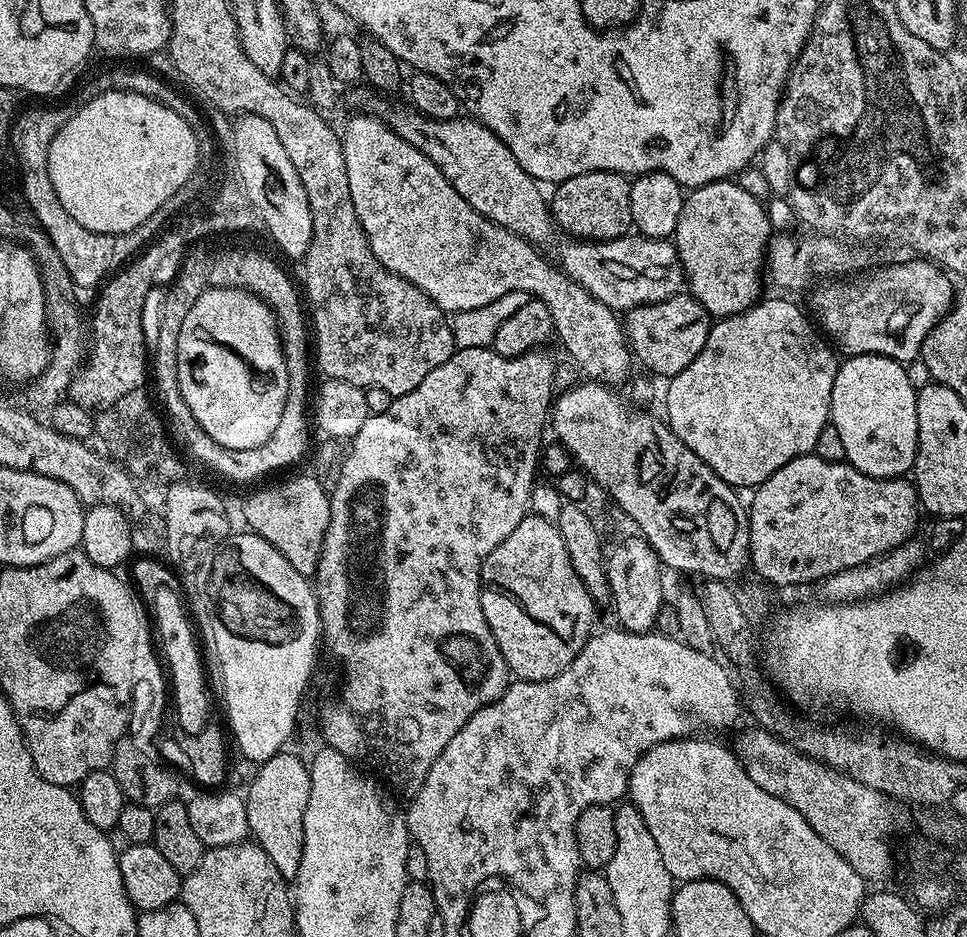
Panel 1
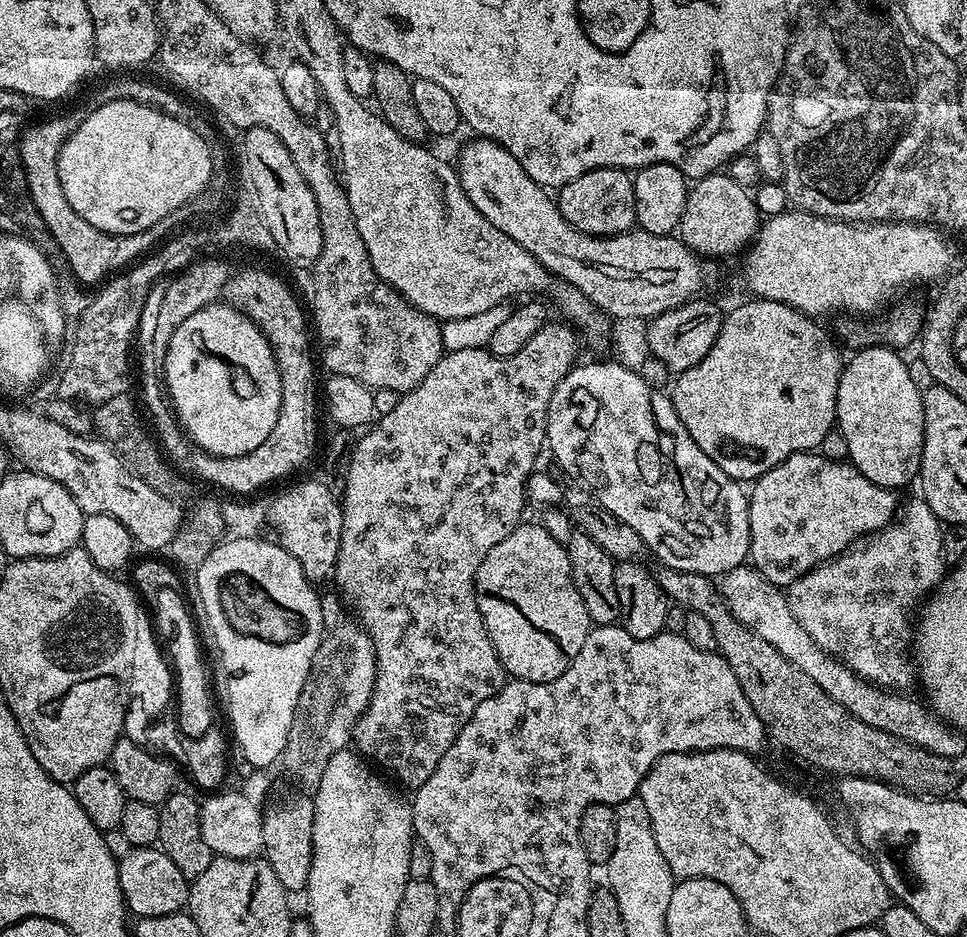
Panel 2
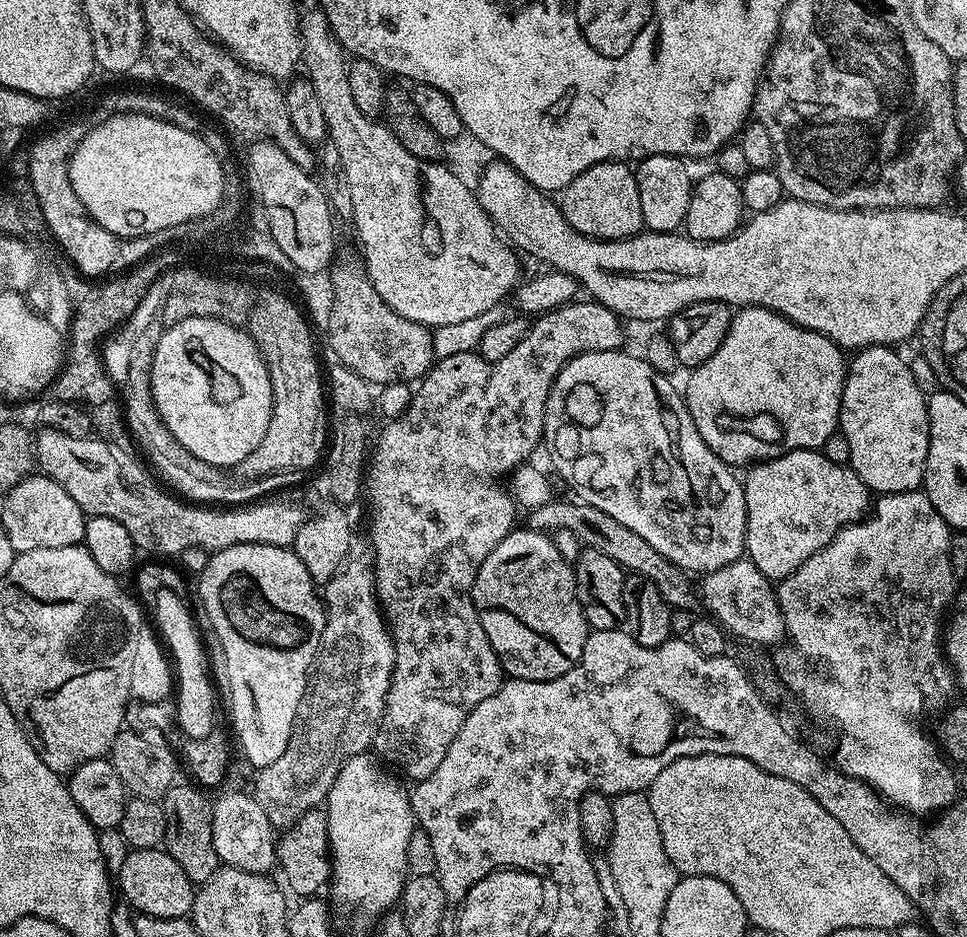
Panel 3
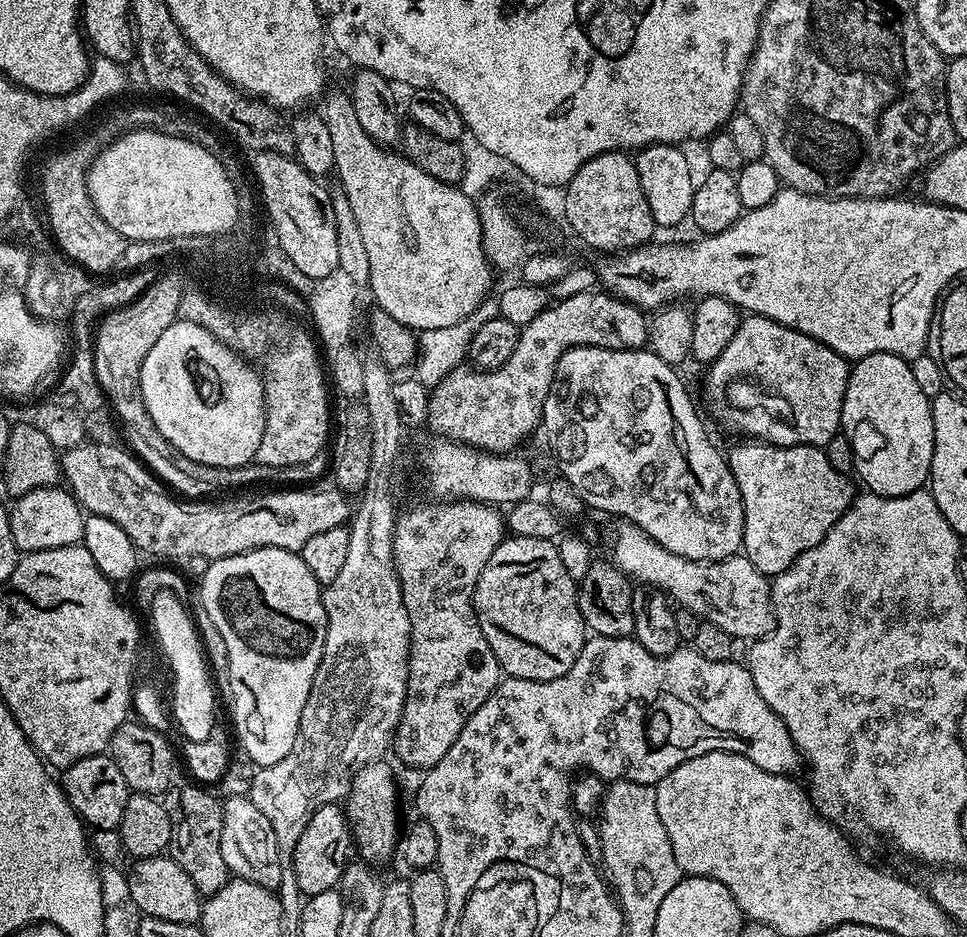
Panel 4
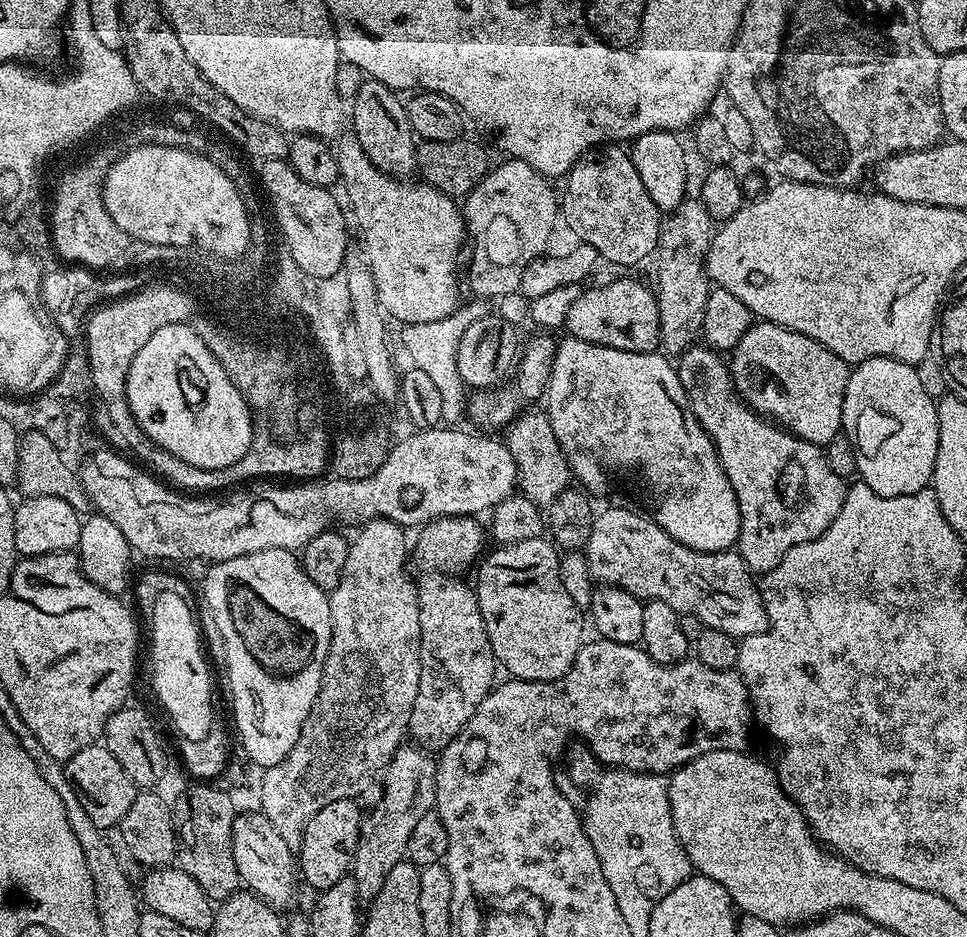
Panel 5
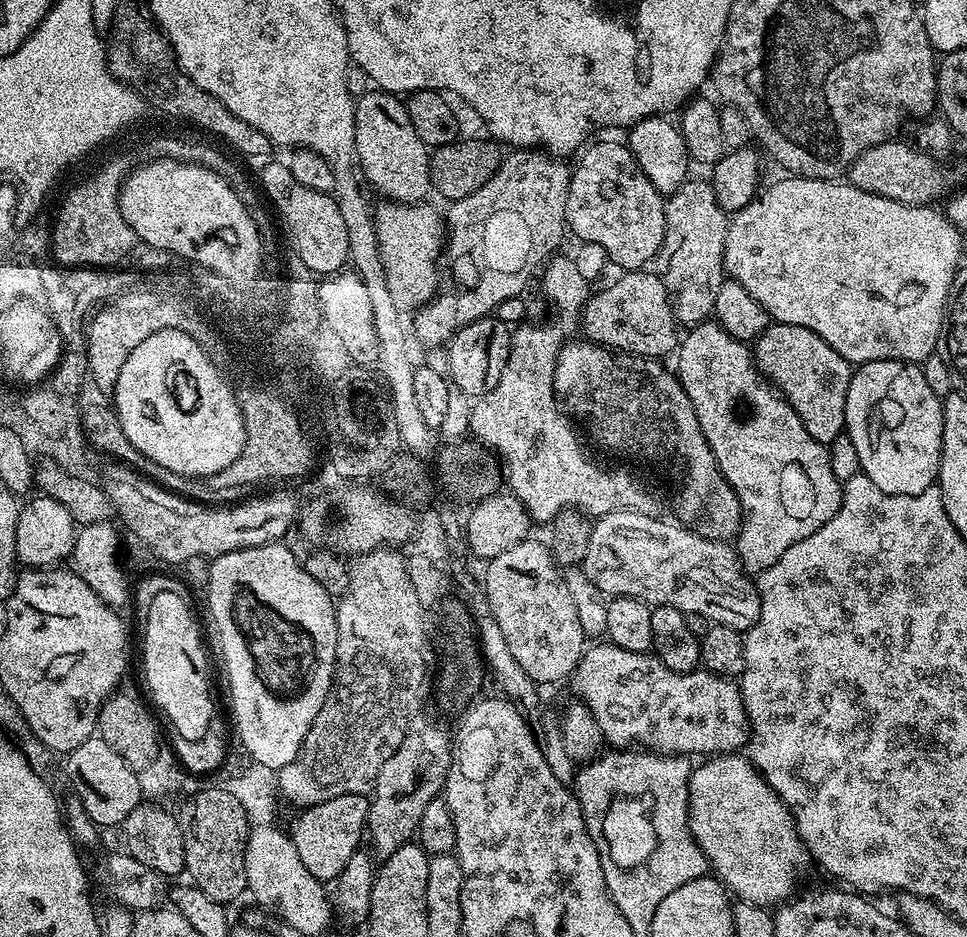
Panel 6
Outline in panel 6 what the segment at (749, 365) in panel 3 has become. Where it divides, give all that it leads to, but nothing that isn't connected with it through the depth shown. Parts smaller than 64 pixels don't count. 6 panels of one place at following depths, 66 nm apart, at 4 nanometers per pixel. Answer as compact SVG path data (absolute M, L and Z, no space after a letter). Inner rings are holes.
M769 323L768 329L754 341L754 359L761 373L775 385L780 395L790 402L790 406L794 406L798 418L802 418L806 430L810 430L816 441L828 446L845 431L846 394L850 390L850 378L854 368L846 358L842 358L842 354L838 354L838 350L818 338L814 330L806 330L806 326Z

